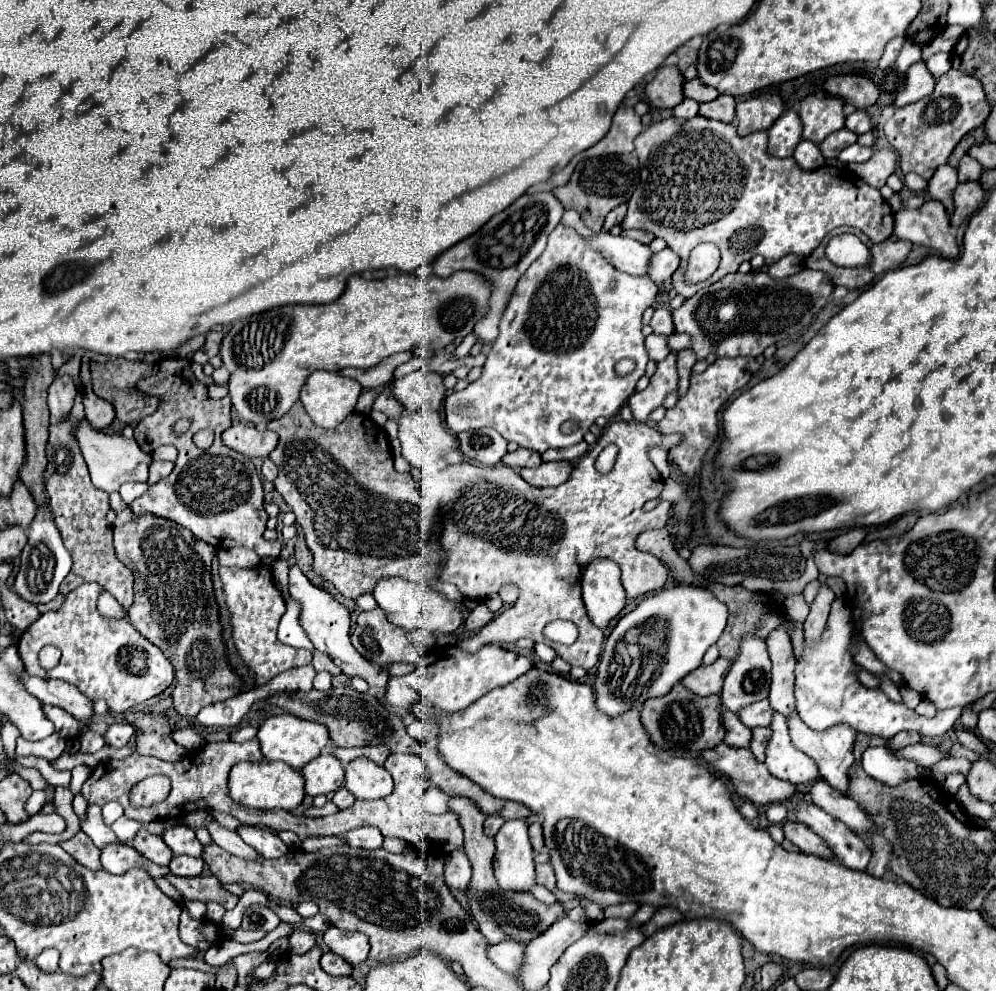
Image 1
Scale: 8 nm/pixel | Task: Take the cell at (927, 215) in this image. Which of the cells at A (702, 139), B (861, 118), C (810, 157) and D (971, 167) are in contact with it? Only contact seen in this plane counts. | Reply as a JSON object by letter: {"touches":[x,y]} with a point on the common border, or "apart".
{"A":{"touches":[892,224]},"B":"apart","C":"apart","D":"apart"}

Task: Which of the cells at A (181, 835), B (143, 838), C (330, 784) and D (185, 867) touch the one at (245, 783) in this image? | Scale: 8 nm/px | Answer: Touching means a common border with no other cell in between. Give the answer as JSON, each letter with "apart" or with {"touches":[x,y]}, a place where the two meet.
{"A":"apart","B":"apart","C":{"touches":[304,781]},"D":"apart"}

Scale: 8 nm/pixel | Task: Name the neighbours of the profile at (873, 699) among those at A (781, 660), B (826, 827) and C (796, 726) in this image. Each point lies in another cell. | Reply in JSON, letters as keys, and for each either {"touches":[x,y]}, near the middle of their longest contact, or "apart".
{"A":{"touches":[794,687]},"B":"apart","C":{"touches":[826,728]}}

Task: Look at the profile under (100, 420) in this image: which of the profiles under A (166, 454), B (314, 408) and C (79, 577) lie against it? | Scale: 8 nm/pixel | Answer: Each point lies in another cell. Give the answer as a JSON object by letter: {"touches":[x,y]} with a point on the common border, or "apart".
{"A":"apart","B":"apart","C":{"touches":[83,404]}}

